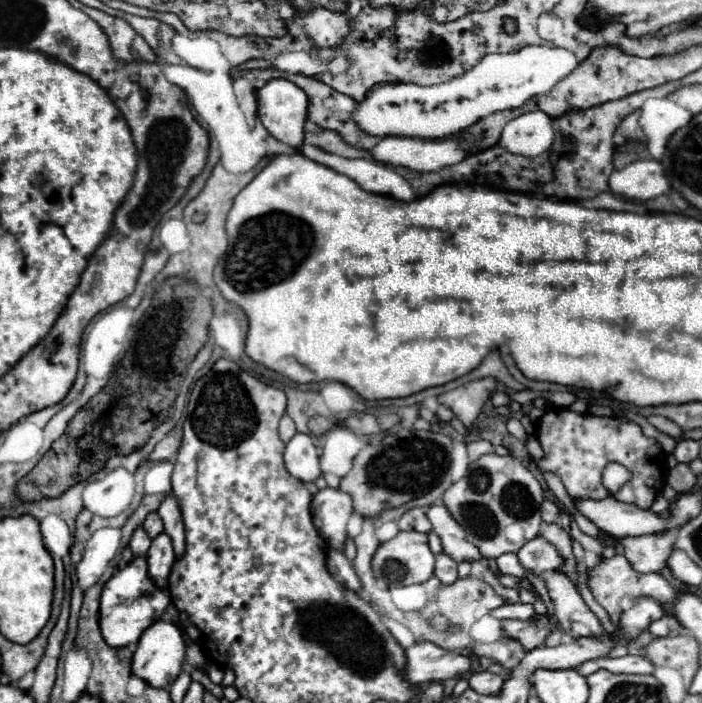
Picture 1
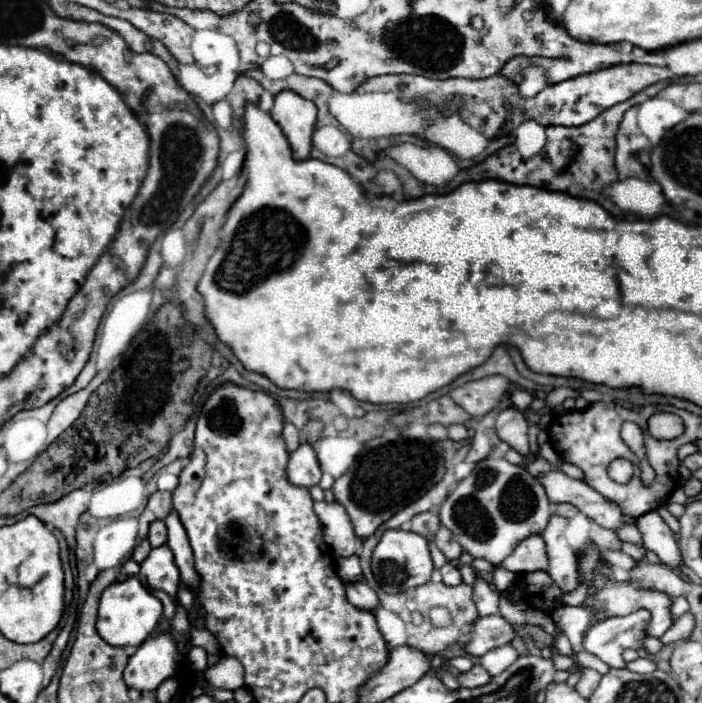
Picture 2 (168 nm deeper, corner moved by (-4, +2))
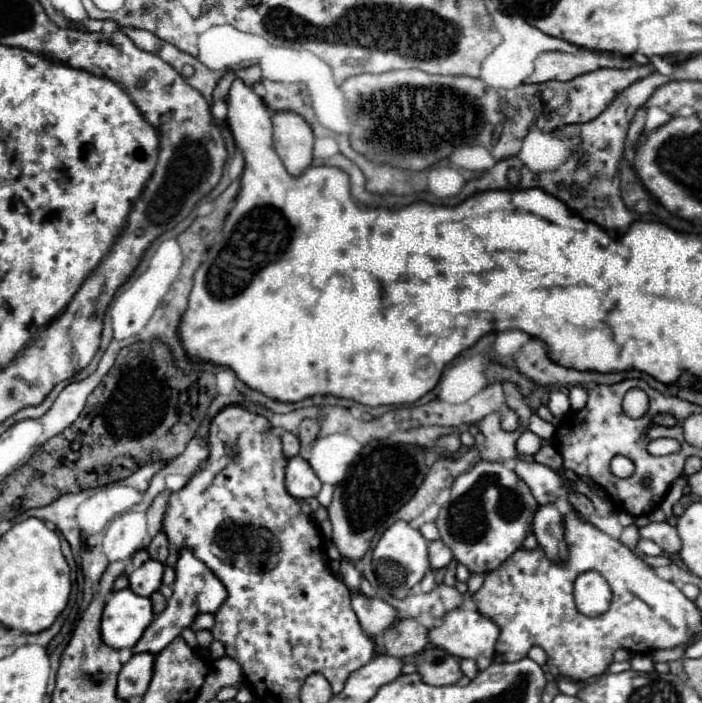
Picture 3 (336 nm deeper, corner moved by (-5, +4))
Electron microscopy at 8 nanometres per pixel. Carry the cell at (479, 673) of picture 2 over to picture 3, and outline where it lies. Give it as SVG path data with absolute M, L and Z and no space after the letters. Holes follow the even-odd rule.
M430 647L418 655L416 671L428 685L452 685L462 677L458 661L438 647Z

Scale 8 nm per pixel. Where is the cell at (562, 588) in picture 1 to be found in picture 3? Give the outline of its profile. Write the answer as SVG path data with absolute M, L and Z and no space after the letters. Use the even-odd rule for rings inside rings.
M562 497L550 505L540 505L534 513L532 521L532 533L538 539L538 545L546 551L548 559L552 561L564 561L568 551L564 543L563 518L569 513L569 501Z

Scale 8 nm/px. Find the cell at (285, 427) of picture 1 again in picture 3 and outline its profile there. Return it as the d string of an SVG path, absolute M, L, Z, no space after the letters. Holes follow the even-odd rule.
M284 431L284 433L280 433L280 439L282 439L282 445L284 445L284 455L286 455L286 459L292 459L294 455L298 455L298 451L300 451L300 441L298 441L296 435Z

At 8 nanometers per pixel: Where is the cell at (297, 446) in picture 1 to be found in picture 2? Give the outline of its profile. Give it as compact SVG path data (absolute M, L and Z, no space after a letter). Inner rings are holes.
M301 443L291 453L291 459L287 465L287 477L293 485L299 485L299 487L313 487L321 481L321 467L309 443Z

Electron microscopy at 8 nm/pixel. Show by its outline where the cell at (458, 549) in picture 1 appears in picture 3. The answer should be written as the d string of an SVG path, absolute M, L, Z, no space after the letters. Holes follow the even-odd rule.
M430 541L428 543L428 559L430 559L430 569L438 571L452 561L452 551L442 541Z

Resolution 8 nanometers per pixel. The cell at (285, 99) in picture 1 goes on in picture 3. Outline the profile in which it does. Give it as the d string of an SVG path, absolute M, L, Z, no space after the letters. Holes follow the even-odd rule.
M292 111L272 115L274 149L290 175L302 175L312 165L314 133L310 125Z

